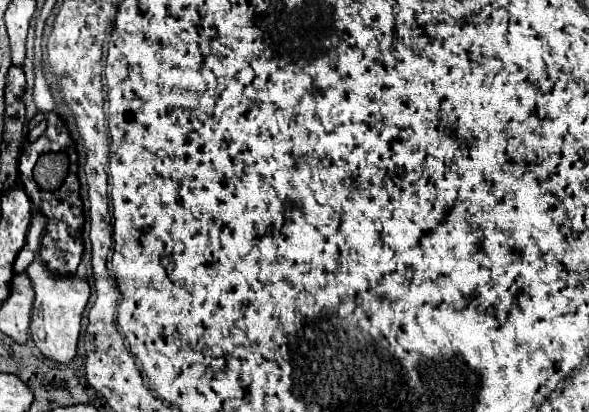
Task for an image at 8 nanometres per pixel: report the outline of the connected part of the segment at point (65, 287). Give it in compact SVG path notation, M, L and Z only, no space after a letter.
M35 257L35 261L25 271L31 277L33 289L35 289L35 303L31 313L31 337L39 351L57 361L57 363L69 363L75 357L79 331L81 331L81 317L85 311L85 305L89 301L89 283L85 277L79 275L59 275L53 273L45 263Z

